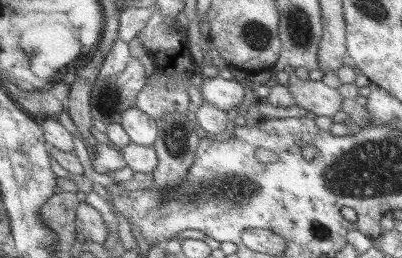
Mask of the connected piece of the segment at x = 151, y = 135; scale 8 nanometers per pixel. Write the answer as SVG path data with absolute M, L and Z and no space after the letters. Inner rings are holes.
M134 107L124 112L122 123L133 143L155 146L160 135L160 126L156 118L144 110Z

